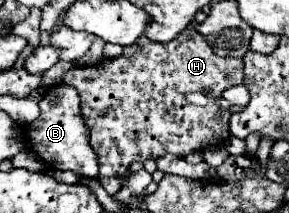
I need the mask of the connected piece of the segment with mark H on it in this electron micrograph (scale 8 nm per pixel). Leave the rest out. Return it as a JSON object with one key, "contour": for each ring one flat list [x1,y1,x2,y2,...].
{"contour":[[196,28,182,30,174,40,158,44,140,36,134,44,114,60,102,60,94,66,76,66,64,74,64,84,70,84,80,94,80,106,86,126,90,128,90,144,100,162,98,180,108,194,120,190,120,180,134,160,158,158,164,154,188,156,208,146,220,146,230,138,230,112,216,106,216,98,230,86,242,84,244,62,238,58,222,58,206,44,206,38]]}

